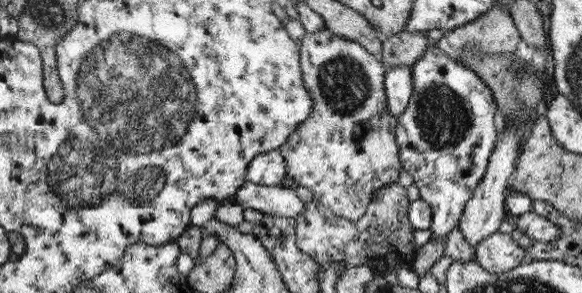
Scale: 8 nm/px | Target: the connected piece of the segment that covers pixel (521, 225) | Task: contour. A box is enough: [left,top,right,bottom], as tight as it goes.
[513,211,560,242]

